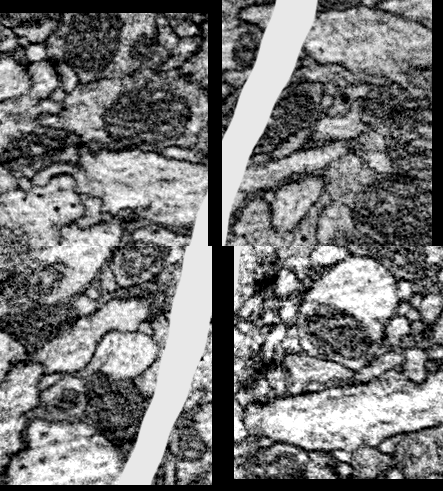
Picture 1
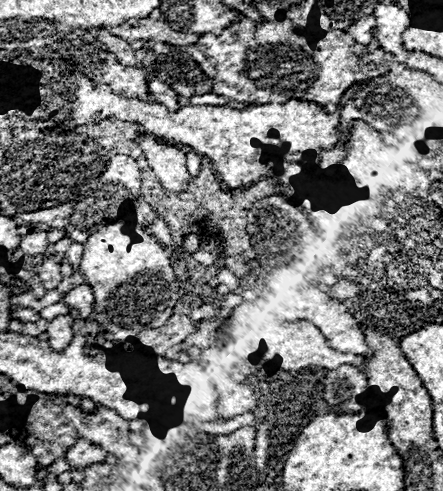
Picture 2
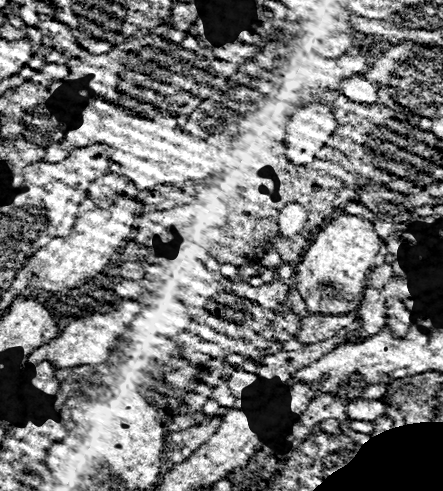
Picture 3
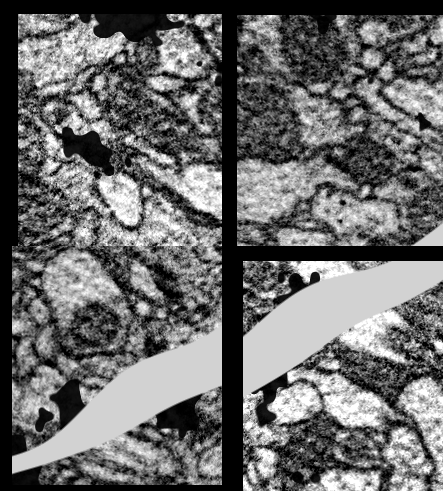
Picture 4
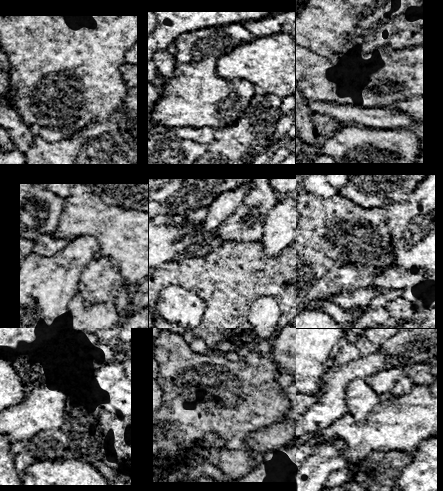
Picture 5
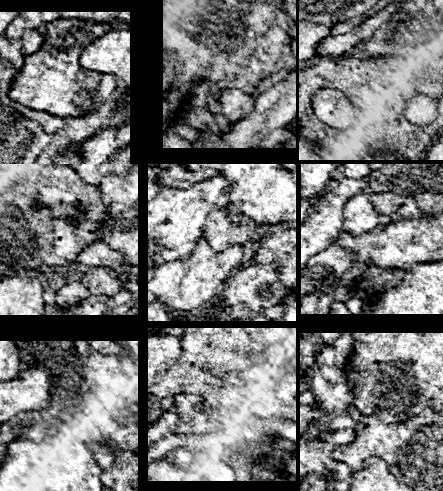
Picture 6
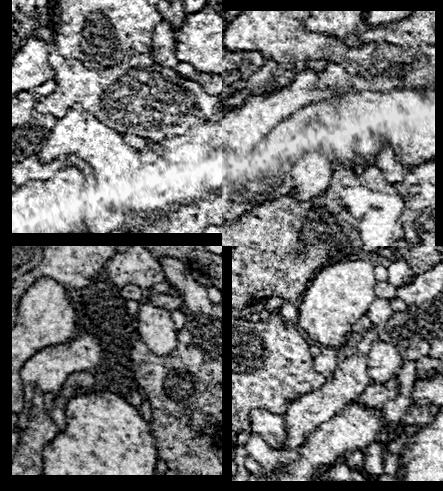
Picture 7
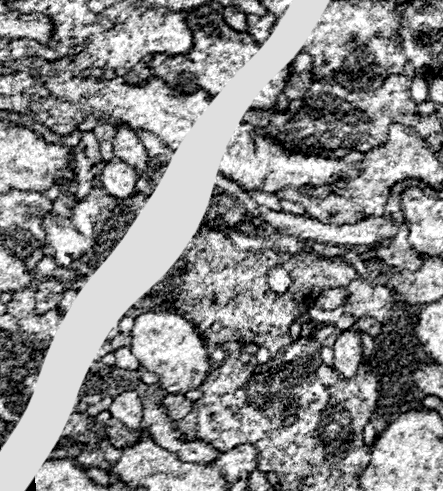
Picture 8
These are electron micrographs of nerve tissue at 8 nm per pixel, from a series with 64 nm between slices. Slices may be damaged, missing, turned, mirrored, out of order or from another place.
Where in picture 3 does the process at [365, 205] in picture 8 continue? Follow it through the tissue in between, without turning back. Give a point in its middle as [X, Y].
[153, 152]

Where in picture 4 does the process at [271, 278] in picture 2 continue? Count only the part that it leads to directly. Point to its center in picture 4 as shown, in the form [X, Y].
[355, 407]

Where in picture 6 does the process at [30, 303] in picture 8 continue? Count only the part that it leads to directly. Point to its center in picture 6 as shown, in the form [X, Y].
[94, 310]

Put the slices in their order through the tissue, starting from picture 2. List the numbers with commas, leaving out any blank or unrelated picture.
2, 1, 4, 3, 5, 6, 7, 8

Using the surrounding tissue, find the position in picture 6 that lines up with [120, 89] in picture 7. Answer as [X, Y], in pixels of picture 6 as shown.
[412, 445]

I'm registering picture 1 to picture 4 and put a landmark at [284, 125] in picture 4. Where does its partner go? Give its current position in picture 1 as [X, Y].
[110, 118]

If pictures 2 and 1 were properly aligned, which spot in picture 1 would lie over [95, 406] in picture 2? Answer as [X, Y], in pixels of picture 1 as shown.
[384, 440]

